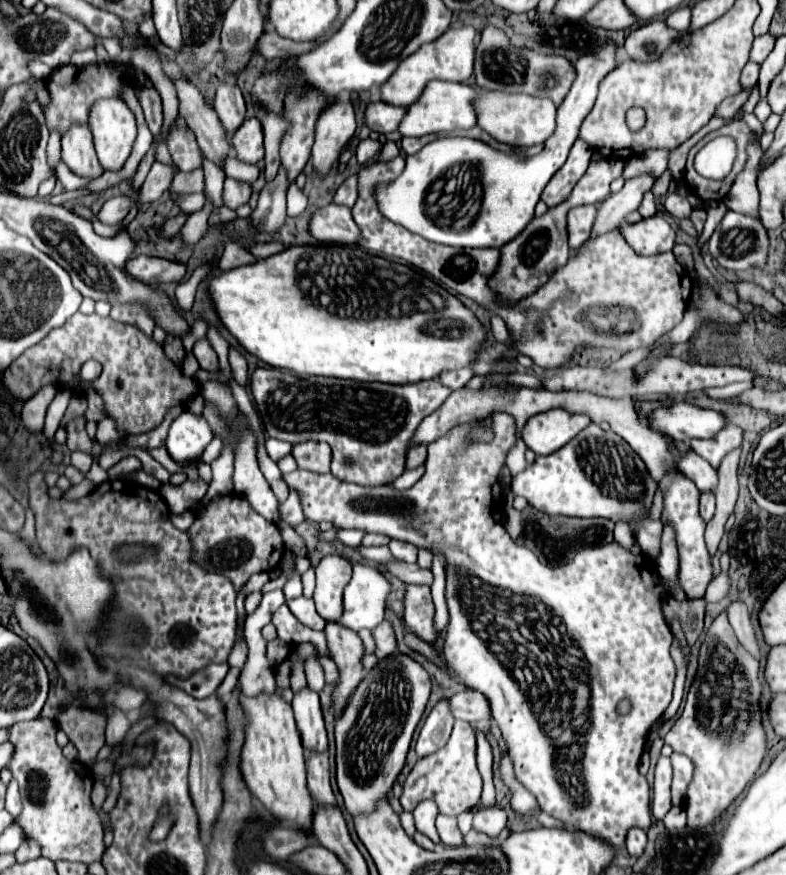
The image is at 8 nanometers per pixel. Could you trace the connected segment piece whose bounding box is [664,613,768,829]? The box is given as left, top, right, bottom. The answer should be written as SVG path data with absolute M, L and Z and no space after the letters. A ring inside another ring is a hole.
M720 613L714 619L712 627L708 629L708 635L700 647L698 663L700 663L698 673L688 691L684 711L664 737L664 741L674 749L674 753L682 753L694 763L694 777L688 785L688 795L684 803L690 829L702 829L712 825L728 809L728 805L744 791L744 787L756 777L768 753L768 739L762 725L762 705L760 705L762 697L762 683L758 679L760 667L758 661L738 643L726 613Z

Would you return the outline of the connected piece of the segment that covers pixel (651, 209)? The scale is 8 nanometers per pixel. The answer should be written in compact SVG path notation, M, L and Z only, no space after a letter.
M648 191L648 193L644 195L642 205L638 207L638 213L640 213L642 217L652 217L652 215L656 215L656 199L654 199L652 191Z

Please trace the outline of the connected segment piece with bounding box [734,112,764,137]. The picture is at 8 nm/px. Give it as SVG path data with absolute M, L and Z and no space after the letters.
M739 112L734 116L734 120L743 120L748 126L757 133L758 137L761 137L764 133L763 125L758 121L754 113L742 113Z

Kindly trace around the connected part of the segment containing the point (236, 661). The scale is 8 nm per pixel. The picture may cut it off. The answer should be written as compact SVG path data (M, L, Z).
M244 641L242 643L236 643L234 649L232 649L232 653L230 653L230 657L228 657L230 667L242 667L244 661L246 661L246 653L248 653L246 643Z

